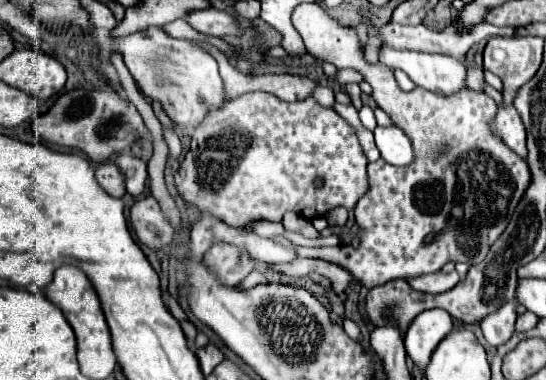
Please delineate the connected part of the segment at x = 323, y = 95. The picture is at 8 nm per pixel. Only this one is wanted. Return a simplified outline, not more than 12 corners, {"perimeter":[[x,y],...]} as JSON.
{"perimeter":[[319,86],[313,98],[325,106],[335,104],[335,92],[329,86]]}

